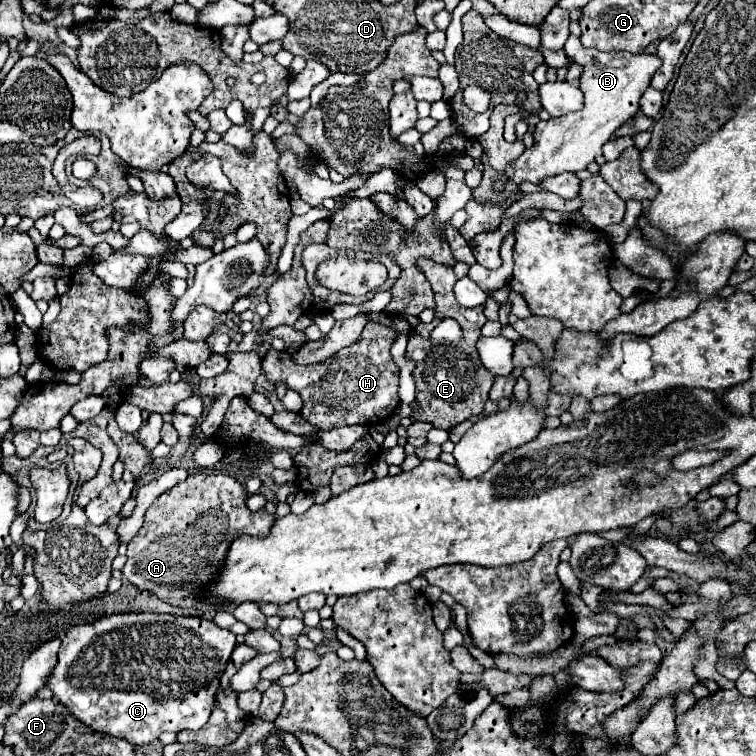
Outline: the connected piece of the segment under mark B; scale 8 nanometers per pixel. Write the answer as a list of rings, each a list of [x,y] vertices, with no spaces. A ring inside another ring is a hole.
[[[570,34],[564,46],[568,58],[584,66],[580,76],[580,88],[584,92],[584,108],[566,116],[550,118],[546,122],[538,122],[534,130],[534,144],[526,148],[512,164],[508,164],[504,176],[504,184],[494,182],[492,190],[502,192],[508,178],[518,186],[522,182],[540,184],[544,178],[562,174],[562,172],[580,172],[584,170],[596,156],[602,156],[602,146],[612,138],[614,130],[620,124],[628,122],[636,112],[636,102],[650,86],[650,78],[660,68],[658,56],[648,54],[630,54],[630,52],[600,52],[596,48],[584,48],[580,38]]]

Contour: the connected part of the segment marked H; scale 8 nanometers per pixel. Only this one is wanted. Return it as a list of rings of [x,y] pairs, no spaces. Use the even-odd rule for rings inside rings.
[[[368,322],[364,332],[360,334],[358,342],[350,344],[336,352],[336,356],[328,358],[322,364],[314,366],[296,366],[290,362],[290,352],[276,352],[274,348],[262,360],[262,370],[266,372],[268,382],[284,382],[290,390],[296,390],[302,400],[304,408],[300,410],[302,418],[316,428],[336,428],[336,426],[350,426],[350,424],[380,424],[394,414],[398,408],[398,366],[390,356],[390,346],[396,338],[396,332],[380,322]],[[354,414],[356,420],[350,420]],[[334,422],[334,423],[329,423]],[[329,425],[329,427],[328,427]]]

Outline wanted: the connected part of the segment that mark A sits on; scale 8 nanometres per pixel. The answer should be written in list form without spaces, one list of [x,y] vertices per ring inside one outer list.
[[[196,472],[196,474],[190,474],[188,480],[176,484],[174,488],[160,494],[154,500],[154,504],[146,510],[144,526],[140,528],[138,536],[128,544],[127,561],[121,571],[124,577],[130,580],[136,588],[154,594],[156,598],[160,598],[162,602],[166,602],[170,606],[196,608],[202,612],[228,610],[230,608],[228,602],[224,602],[224,604],[222,602],[206,602],[206,600],[202,602],[200,588],[208,586],[208,582],[212,582],[216,578],[216,574],[220,572],[220,568],[224,564],[224,558],[226,558],[230,544],[238,536],[242,536],[242,534],[268,536],[274,522],[276,522],[276,516],[268,514],[266,510],[250,512],[246,508],[246,490],[232,476]]]

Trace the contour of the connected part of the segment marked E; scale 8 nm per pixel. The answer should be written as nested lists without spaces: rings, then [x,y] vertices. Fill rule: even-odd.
[[[420,258],[420,266],[426,272],[426,278],[430,280],[435,294],[434,324],[438,324],[442,318],[454,318],[462,328],[462,338],[456,344],[448,344],[446,350],[434,350],[434,352],[424,350],[422,356],[406,356],[406,358],[414,360],[416,364],[412,370],[412,378],[416,384],[416,404],[422,408],[422,420],[434,424],[436,428],[450,430],[484,410],[484,402],[488,400],[488,392],[494,384],[494,376],[484,368],[476,352],[476,342],[480,338],[480,328],[486,324],[486,316],[484,316],[484,306],[474,306],[474,308],[458,306],[453,292],[458,279],[450,266],[436,264],[432,260],[428,262],[424,258]]]

